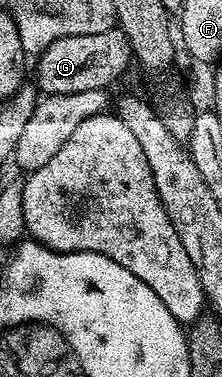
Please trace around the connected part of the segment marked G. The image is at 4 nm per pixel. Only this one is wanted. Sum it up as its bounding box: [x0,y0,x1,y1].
[35,26,133,95]

